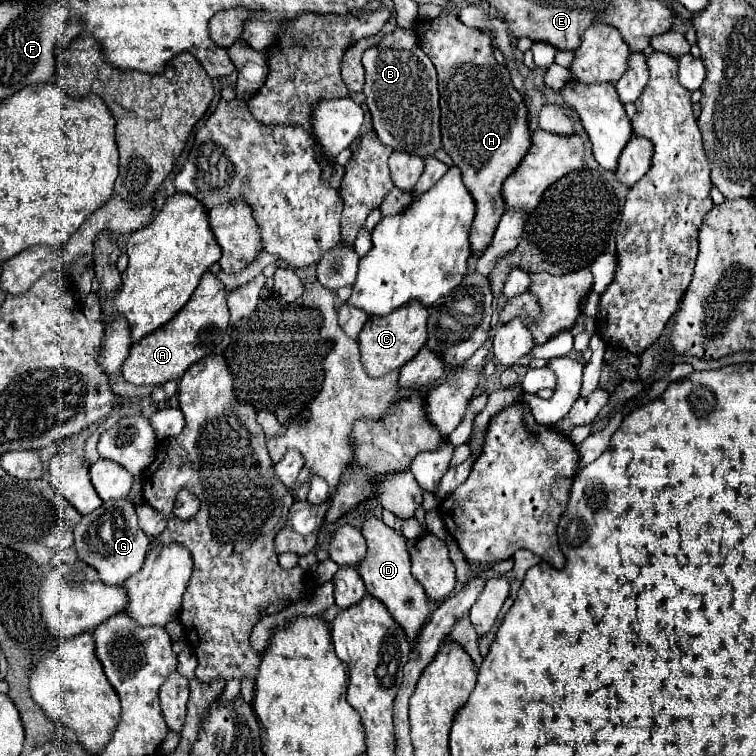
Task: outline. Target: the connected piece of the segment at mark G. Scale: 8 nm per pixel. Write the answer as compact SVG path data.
M120 499L120 501L106 501L102 503L100 509L82 517L82 521L76 525L74 531L74 549L78 553L78 559L94 567L104 583L120 587L128 577L140 571L146 553L150 549L150 539L138 527L134 505L128 503L126 499Z

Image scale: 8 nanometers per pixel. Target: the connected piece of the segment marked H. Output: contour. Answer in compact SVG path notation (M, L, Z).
M444 11L436 19L422 23L418 39L438 71L442 149L452 157L454 165L460 167L464 185L476 203L470 243L472 251L478 253L492 241L504 213L502 183L530 149L532 133L528 127L528 109L524 97L512 87L508 69L496 63L490 37L478 29L466 27L456 13Z

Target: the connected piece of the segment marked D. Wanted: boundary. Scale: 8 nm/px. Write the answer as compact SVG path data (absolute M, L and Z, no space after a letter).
M368 517L362 523L362 535L368 543L368 551L366 551L366 557L358 565L358 571L362 575L362 581L366 583L366 591L370 595L374 595L376 599L380 599L388 607L392 617L406 631L408 639L414 641L414 637L420 633L420 629L426 621L430 603L428 603L424 589L420 587L420 583L416 583L416 579L410 573L410 557L408 557L406 537L396 533L392 527L388 527L378 517Z

